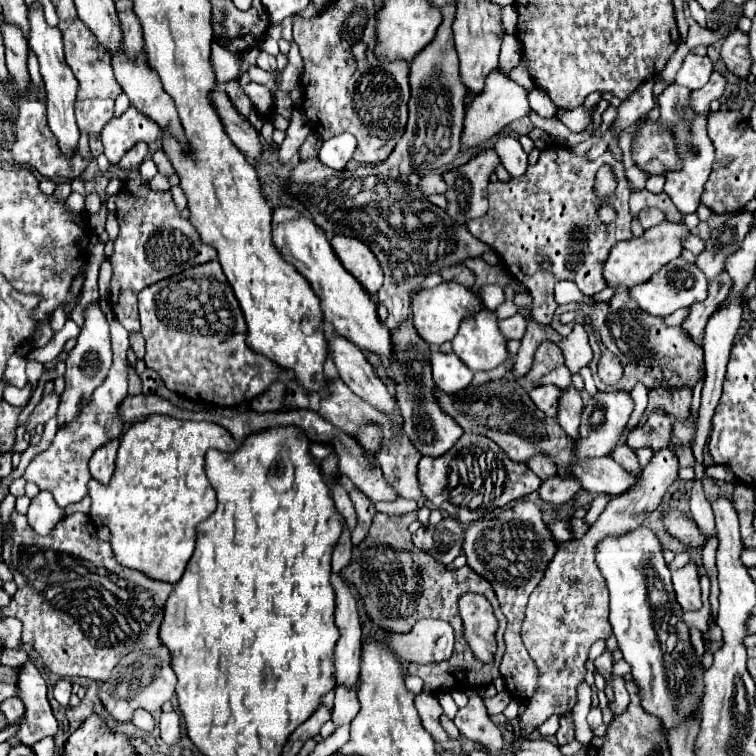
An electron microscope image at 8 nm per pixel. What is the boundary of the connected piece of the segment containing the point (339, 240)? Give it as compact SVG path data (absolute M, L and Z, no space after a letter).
M334 236L330 240L334 254L338 260L342 260L342 266L362 284L362 288L372 296L382 286L382 268L376 260L376 256L362 244L360 240L346 238L346 236Z

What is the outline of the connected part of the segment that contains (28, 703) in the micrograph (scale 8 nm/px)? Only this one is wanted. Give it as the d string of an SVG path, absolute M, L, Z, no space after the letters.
M32 660L18 672L18 698L24 702L26 710L16 738L24 746L32 746L46 736L54 736L58 724L46 698L46 682Z

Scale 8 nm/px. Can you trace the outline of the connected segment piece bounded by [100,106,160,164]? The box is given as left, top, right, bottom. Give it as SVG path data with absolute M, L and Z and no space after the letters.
M130 106L120 118L112 118L102 130L100 138L104 144L104 154L110 164L118 164L124 152L128 152L138 140L152 144L160 136L160 128L134 106Z

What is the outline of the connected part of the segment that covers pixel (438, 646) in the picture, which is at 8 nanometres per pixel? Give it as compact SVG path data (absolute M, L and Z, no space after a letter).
M420 620L408 634L392 634L390 650L408 662L432 664L448 660L454 650L452 626L442 620Z

